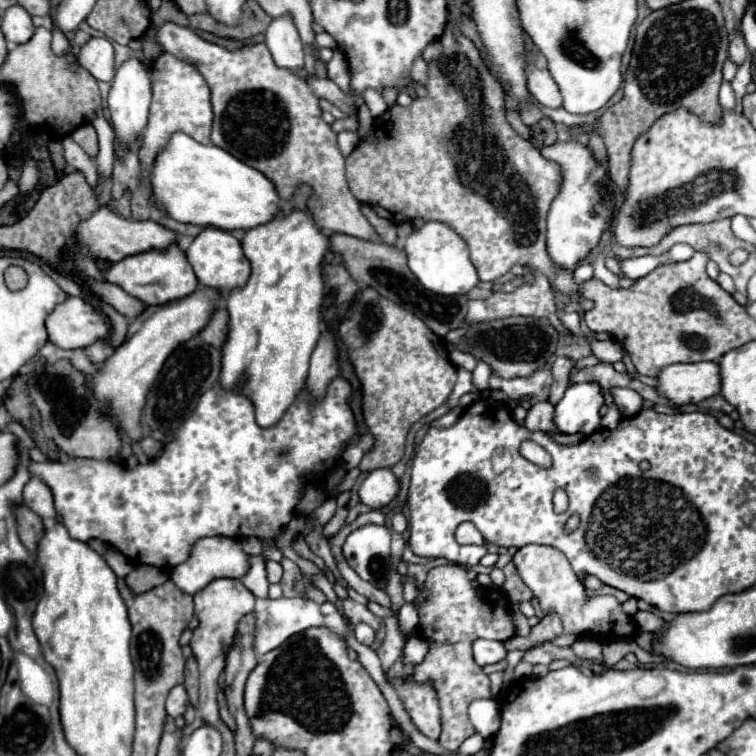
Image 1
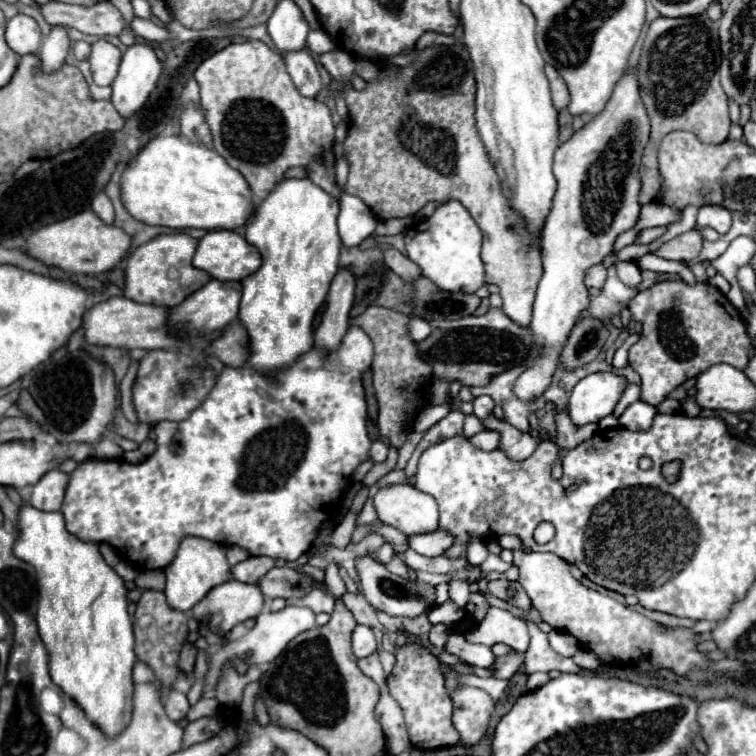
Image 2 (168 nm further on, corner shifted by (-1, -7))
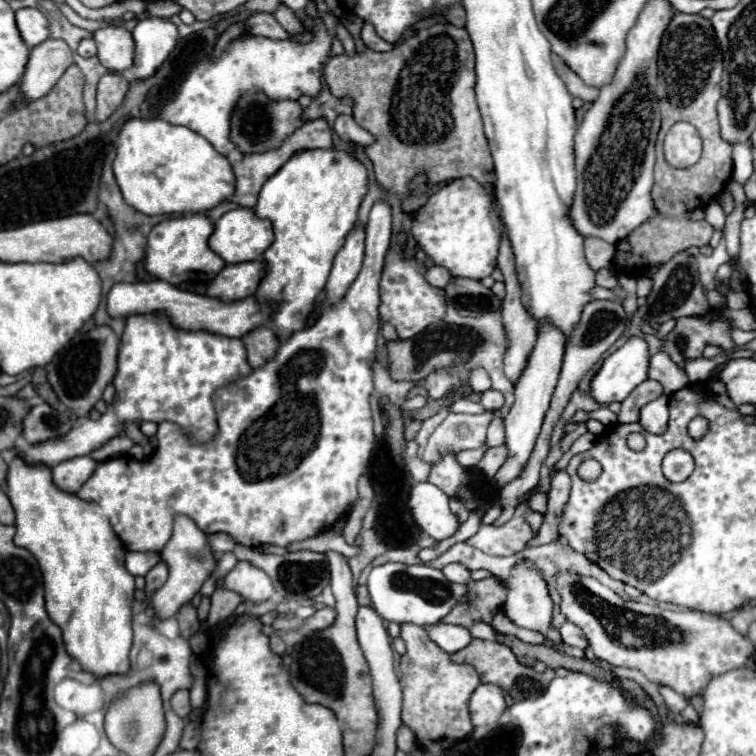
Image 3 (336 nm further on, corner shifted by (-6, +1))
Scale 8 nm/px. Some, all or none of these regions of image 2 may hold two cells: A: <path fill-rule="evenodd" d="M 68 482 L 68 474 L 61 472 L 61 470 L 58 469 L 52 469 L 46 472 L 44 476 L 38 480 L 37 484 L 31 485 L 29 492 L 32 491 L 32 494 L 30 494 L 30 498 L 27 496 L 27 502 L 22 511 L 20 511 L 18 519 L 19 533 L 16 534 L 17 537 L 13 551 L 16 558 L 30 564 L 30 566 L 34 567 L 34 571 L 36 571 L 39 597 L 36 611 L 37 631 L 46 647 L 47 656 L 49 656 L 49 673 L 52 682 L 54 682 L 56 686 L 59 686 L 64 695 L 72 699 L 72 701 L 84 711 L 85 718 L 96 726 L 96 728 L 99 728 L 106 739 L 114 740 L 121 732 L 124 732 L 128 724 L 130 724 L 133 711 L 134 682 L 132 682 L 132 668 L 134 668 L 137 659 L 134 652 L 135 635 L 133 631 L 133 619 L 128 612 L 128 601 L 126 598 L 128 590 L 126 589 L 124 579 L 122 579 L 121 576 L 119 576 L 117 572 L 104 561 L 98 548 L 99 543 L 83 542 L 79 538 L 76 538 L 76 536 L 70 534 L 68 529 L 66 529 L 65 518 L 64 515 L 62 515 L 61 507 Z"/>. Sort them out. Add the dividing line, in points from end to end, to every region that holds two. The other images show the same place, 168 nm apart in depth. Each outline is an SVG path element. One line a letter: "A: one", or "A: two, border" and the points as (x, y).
A: two, border (27, 502), (40, 510), (60, 511)

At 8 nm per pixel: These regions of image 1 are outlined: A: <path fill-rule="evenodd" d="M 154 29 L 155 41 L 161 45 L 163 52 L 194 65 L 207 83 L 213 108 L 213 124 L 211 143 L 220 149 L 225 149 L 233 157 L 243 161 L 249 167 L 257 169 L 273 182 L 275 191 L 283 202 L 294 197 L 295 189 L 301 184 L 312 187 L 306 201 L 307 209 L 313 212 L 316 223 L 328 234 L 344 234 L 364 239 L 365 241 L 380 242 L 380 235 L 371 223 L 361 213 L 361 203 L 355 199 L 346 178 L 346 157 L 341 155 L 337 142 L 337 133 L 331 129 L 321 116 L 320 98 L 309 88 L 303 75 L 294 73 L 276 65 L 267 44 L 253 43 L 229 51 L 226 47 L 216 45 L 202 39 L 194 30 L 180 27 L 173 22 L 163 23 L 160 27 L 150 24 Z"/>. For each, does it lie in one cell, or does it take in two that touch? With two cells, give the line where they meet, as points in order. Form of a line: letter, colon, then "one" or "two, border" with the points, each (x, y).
A: one

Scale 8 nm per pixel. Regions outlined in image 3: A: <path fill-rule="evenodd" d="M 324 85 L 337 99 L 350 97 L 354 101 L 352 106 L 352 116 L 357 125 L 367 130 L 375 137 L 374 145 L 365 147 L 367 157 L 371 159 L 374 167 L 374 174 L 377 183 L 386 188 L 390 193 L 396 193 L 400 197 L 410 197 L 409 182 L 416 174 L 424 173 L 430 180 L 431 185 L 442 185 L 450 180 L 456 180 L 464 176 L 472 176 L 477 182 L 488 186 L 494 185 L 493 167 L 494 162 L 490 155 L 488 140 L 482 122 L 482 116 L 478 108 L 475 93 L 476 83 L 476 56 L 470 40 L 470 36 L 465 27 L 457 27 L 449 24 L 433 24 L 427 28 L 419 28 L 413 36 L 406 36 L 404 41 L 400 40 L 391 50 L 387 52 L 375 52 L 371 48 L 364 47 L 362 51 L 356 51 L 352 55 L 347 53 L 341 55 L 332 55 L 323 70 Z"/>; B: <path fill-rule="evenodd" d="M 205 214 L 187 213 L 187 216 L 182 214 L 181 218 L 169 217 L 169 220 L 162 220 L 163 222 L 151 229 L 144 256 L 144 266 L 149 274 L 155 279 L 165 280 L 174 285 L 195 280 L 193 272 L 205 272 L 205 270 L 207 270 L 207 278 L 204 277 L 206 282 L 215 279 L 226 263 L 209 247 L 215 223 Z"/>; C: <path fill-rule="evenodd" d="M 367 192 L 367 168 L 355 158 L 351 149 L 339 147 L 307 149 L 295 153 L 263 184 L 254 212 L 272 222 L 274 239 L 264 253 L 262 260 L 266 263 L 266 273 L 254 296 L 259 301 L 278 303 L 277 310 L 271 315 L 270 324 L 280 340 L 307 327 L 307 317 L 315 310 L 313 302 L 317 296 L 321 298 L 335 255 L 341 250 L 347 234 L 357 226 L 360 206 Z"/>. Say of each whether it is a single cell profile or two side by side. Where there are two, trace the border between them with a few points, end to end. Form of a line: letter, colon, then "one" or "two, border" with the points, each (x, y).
A: one
B: one
C: one

